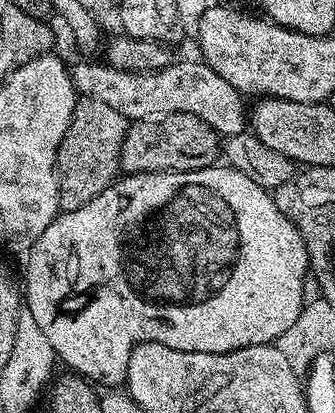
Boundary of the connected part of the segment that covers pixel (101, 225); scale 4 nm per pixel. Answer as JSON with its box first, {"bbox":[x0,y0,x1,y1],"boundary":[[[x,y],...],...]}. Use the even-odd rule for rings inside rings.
{"bbox":[22,163,309,387],"boundary":[[[215,163],[209,169],[182,171],[181,173],[130,173],[121,176],[106,187],[90,203],[78,207],[78,211],[61,212],[38,235],[26,254],[28,266],[22,269],[23,300],[35,322],[42,327],[50,341],[55,356],[69,365],[73,374],[79,375],[97,386],[120,387],[128,380],[128,360],[132,348],[142,341],[162,343],[178,351],[202,351],[203,353],[229,353],[251,345],[270,345],[277,341],[298,320],[306,304],[304,280],[309,280],[308,251],[300,229],[282,211],[278,211],[276,198],[254,179],[242,171],[224,163]]]}

